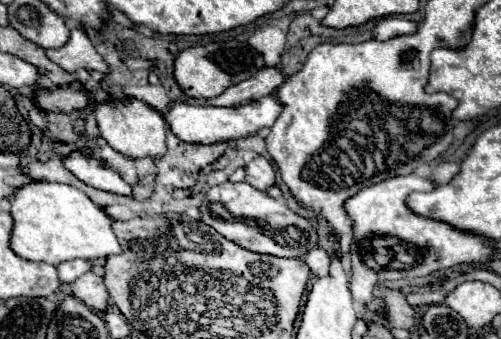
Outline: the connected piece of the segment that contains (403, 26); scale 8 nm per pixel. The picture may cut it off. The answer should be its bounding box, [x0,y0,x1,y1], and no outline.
[374,16,416,40]

